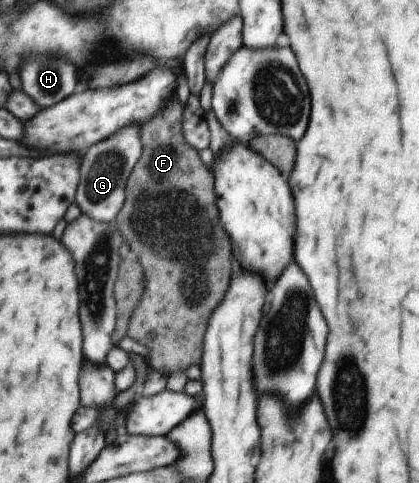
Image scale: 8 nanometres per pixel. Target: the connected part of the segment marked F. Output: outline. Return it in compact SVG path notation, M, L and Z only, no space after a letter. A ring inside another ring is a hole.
M175 92L169 98L169 102L160 110L157 116L151 118L146 124L141 124L140 127L140 143L142 144L142 151L139 160L131 169L129 176L126 178L124 184L124 201L121 210L116 214L116 227L119 234L123 236L123 241L127 242L130 248L130 256L139 258L139 262L147 268L147 281L145 281L144 294L139 298L136 310L131 314L131 323L128 328L128 335L135 339L138 343L144 344L151 351L147 356L143 356L145 364L149 370L161 372L163 376L169 374L177 374L177 370L184 373L189 370L189 366L199 366L203 358L204 336L208 330L210 321L210 314L215 310L219 302L223 300L227 288L231 285L231 276L233 276L233 266L237 266L237 262L233 262L233 250L231 250L231 240L229 234L225 232L225 228L221 226L220 208L216 205L215 194L215 175L212 171L212 166L209 162L205 162L205 158L201 158L201 150L197 150L185 138L184 135L184 108L181 102L177 100Z

